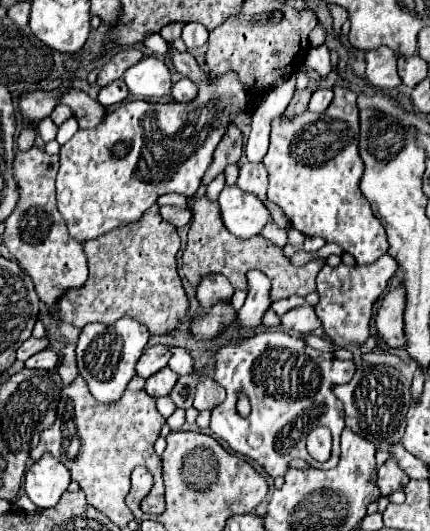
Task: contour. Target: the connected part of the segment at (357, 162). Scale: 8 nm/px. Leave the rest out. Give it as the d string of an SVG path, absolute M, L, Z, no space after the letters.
M335 86L335 98L323 114L303 112L293 120L273 120L271 144L263 158L269 172L267 198L277 204L291 226L305 236L319 236L339 244L357 264L371 264L389 250L387 234L363 198L359 182L363 160L359 156L359 108L357 94Z

